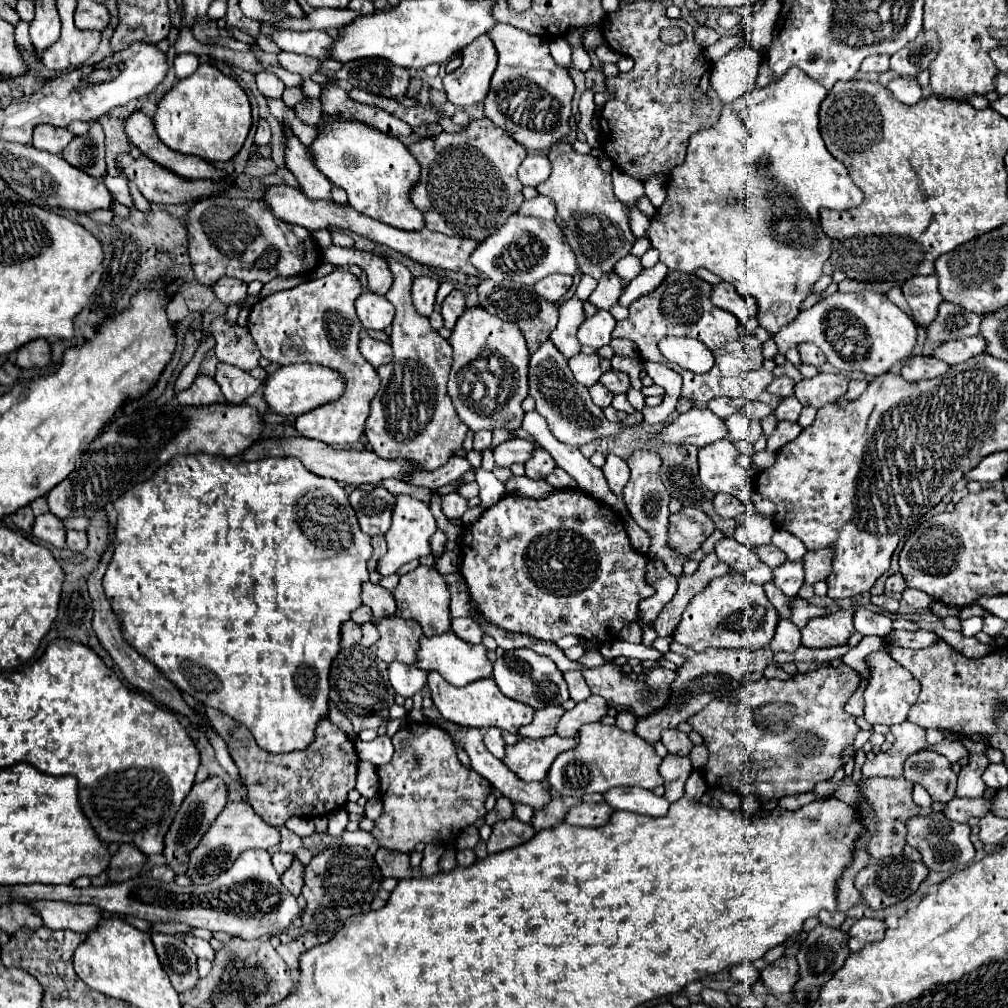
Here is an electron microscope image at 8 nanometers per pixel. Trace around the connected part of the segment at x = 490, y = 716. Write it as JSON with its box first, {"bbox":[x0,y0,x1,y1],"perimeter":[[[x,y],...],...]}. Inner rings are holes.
{"bbox":[428,671,534,733],"perimeter":[[[430,671],[428,687],[432,693],[434,707],[442,713],[442,717],[446,721],[452,721],[462,727],[478,727],[478,729],[480,727],[500,727],[510,733],[516,733],[518,727],[528,725],[534,715],[532,707],[526,707],[524,703],[514,703],[512,699],[506,699],[506,695],[502,695],[498,691],[498,685],[494,683],[492,677],[478,679],[478,683],[468,683],[466,687],[454,687],[444,677],[438,677],[438,673]]]}

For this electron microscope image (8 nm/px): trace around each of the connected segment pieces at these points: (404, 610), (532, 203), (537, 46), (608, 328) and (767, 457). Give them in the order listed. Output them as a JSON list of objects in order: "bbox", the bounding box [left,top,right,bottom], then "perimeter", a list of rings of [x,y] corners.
[{"bbox":[394,565,450,637],"perimeter":[[[418,565],[418,569],[402,575],[398,587],[394,589],[394,599],[398,605],[398,613],[404,619],[418,621],[426,637],[434,637],[450,629],[450,589],[444,577],[434,567]]]},{"bbox":[520,195,556,219],"perimeter":[[[538,195],[536,199],[530,199],[530,201],[524,201],[520,205],[520,215],[530,215],[530,217],[542,217],[542,219],[554,219],[556,215],[556,207],[554,207],[554,201],[550,197],[544,197],[544,195]]]},{"bbox":[484,23,574,151],"perimeter":[[[496,23],[488,35],[498,51],[498,67],[484,99],[486,117],[508,131],[528,151],[548,151],[570,133],[574,83],[568,71],[556,65],[548,41],[538,35],[530,35],[506,23]]]},{"bbox":[578,310,617,349],"perimeter":[[[598,310],[594,317],[588,317],[580,329],[578,339],[582,345],[590,345],[594,349],[600,349],[610,343],[610,333],[614,330],[617,321],[606,310]]]},{"bbox":[752,449,776,469],"perimeter":[[[765,449],[760,452],[755,452],[752,456],[752,460],[756,467],[760,467],[760,469],[766,469],[766,467],[774,465],[774,461],[776,461],[776,453],[772,453],[772,451]]]}]

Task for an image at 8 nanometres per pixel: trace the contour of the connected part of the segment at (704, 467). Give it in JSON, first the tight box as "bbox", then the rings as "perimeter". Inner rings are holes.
{"bbox":[698,439,752,505],"perimeter":[[[720,439],[698,451],[700,481],[712,493],[730,493],[742,503],[752,505],[748,471],[736,463],[738,449],[732,441]]]}

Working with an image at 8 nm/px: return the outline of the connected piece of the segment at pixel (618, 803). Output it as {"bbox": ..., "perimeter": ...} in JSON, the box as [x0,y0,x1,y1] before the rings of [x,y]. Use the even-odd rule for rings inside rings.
{"bbox":[604,787,670,817],"perimeter":[[[614,787],[604,793],[604,799],[614,809],[626,809],[650,817],[662,817],[668,813],[670,807],[664,797],[658,797],[642,787]]]}

